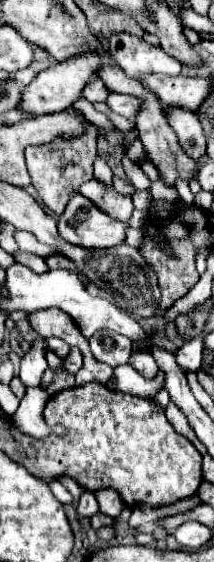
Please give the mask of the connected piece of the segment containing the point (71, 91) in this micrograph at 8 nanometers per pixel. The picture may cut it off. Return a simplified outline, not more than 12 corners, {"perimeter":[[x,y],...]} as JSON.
{"perimeter":[[95,52],[37,74],[19,110],[33,118],[67,110],[95,76]]}

